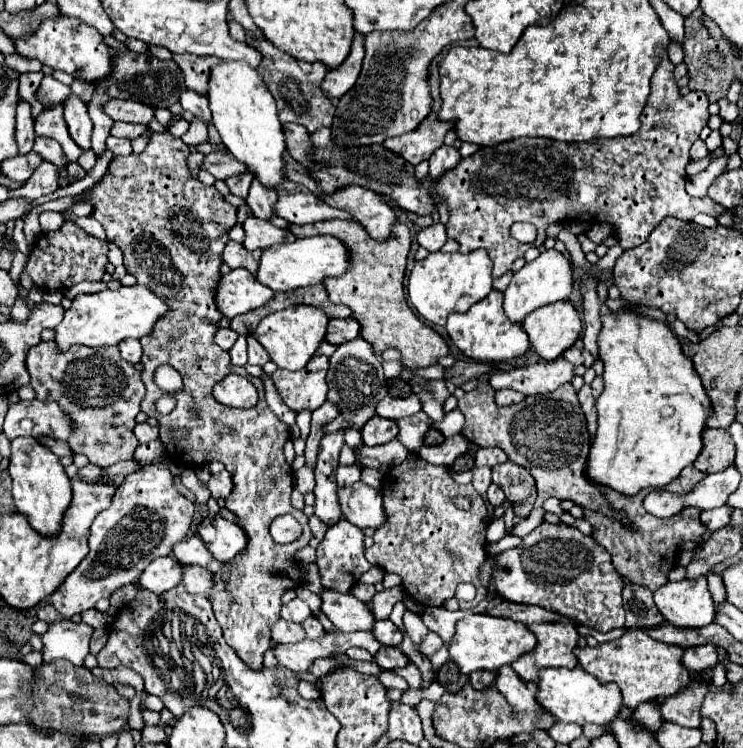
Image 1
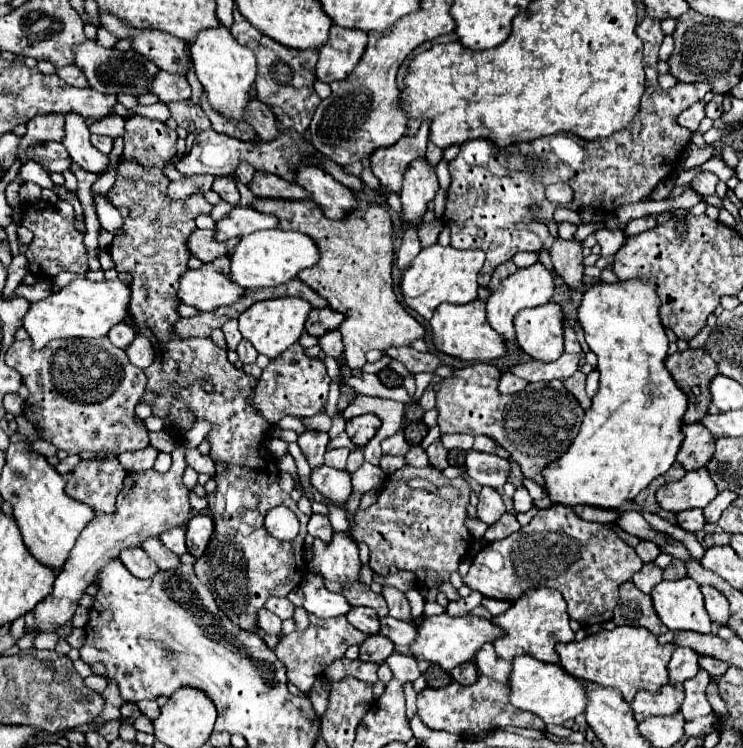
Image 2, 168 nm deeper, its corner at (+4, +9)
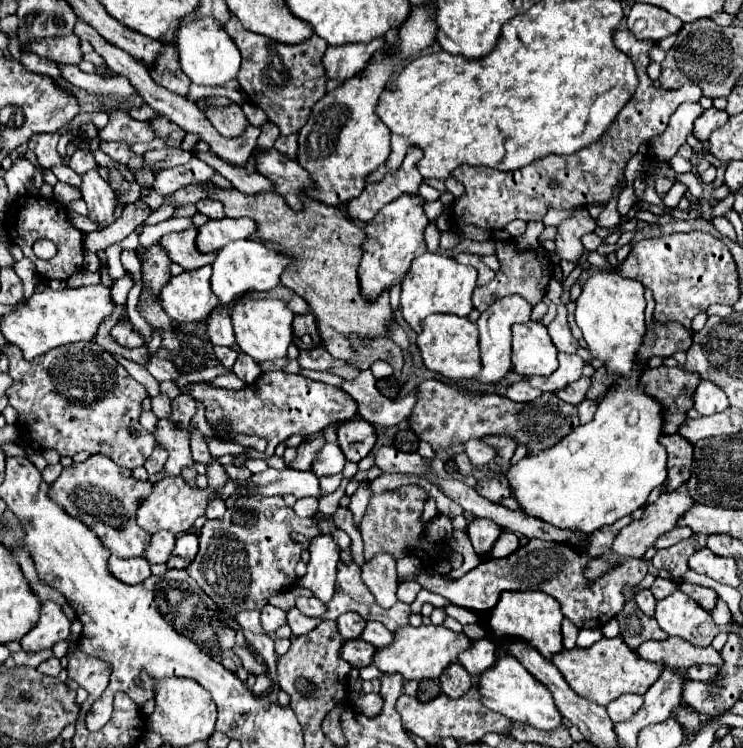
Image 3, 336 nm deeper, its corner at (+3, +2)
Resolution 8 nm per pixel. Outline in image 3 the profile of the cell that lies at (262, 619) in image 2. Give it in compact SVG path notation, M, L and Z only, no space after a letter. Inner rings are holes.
M258 610L240 612L240 614L236 616L236 622L238 622L240 628L244 628L244 630L250 630L250 632L254 632L254 634L266 634L266 632L262 632L262 624L260 624L260 620L258 620Z

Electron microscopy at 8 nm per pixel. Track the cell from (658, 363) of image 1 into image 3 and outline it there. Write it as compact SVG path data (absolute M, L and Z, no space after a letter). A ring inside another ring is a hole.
M598 272L584 282L582 294L576 300L576 324L584 334L590 354L602 360L610 376L616 380L606 390L594 418L588 424L578 426L556 446L536 456L526 456L516 466L510 466L506 478L514 498L526 514L542 518L564 530L578 528L590 534L642 508L648 494L664 484L668 476L666 448L658 444L662 436L662 404L658 404L654 396L646 396L646 392L638 392L638 380L644 372L644 364L638 360L638 348L644 344L646 336L644 310L644 286L638 280L628 280L614 272Z

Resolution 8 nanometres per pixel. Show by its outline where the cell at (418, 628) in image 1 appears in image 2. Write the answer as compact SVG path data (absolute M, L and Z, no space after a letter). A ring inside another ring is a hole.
M383 585L381 595L383 595L385 601L387 601L387 607L389 607L389 615L391 615L391 617L401 619L401 621L411 619L411 607L409 607L409 601L407 601L407 597L405 597L399 589L389 587L389 585Z

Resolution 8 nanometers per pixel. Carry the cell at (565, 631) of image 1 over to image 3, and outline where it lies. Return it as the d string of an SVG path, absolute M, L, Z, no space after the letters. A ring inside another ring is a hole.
M502 592L500 602L490 610L490 638L500 650L500 642L518 640L526 646L538 650L546 660L550 660L556 652L564 650L562 644L562 612L558 600L546 596L544 592Z

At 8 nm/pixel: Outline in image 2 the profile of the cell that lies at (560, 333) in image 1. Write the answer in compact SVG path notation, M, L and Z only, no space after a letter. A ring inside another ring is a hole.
M557 303L525 309L515 317L517 345L533 359L551 363L563 353L563 313Z

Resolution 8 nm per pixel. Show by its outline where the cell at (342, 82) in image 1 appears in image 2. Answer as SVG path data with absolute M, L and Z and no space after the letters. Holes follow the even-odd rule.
M333 25L329 29L327 43L319 49L317 79L323 83L347 77L361 59L367 45L367 33L357 29L341 29Z

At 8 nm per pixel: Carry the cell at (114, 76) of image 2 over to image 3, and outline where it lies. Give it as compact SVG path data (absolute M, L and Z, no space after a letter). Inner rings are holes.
M76 34L60 36L60 38L42 38L32 42L32 52L56 62L56 64L72 64L78 66L82 62L80 38Z

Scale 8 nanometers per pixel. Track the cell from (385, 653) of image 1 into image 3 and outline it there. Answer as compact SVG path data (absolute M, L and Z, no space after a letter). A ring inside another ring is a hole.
M356 638L356 640L346 640L342 650L340 650L340 656L350 662L352 666L356 668L364 668L364 666L370 666L374 662L374 646L372 644L366 644L364 640Z

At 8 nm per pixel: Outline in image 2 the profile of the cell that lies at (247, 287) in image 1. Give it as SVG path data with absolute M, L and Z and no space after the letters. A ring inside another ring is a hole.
M217 257L203 263L199 269L189 269L179 277L177 299L197 311L213 311L221 305L231 305L241 297L245 289L237 289L221 269L225 269L227 257Z

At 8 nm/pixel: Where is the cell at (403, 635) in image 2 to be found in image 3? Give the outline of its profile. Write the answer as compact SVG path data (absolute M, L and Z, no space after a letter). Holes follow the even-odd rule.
M368 622L360 638L376 648L386 648L394 642L394 634L384 624L378 624L378 622Z

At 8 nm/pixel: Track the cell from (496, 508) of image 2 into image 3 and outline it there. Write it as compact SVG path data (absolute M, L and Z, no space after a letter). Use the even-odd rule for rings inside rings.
M474 518L474 522L468 526L468 536L476 554L490 552L500 532L502 532L502 526L494 524L494 520L488 520L488 518Z

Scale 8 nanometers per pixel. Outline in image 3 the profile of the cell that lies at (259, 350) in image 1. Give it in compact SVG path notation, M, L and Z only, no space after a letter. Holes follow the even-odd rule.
M240 352L238 354L238 358L236 358L236 364L232 366L232 370L234 370L234 374L238 376L238 378L242 378L244 382L254 382L260 374L262 374L262 370L260 370L260 366L250 358L250 356L246 356L244 352Z

